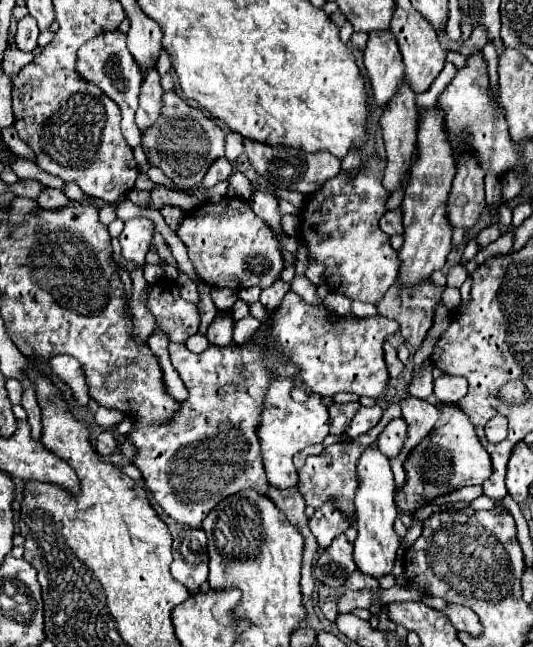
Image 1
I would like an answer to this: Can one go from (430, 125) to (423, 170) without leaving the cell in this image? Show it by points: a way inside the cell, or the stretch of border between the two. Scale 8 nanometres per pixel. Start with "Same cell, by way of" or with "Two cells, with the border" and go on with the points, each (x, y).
Same cell, by way of (441, 150)

